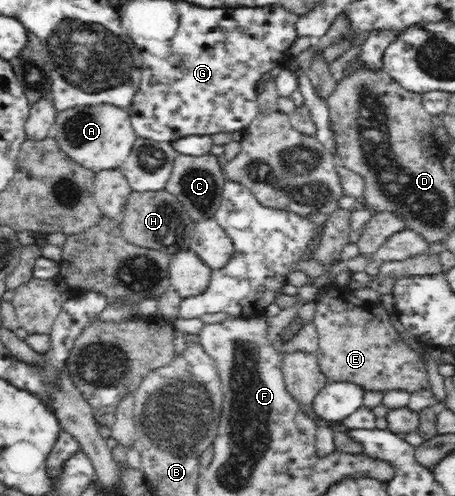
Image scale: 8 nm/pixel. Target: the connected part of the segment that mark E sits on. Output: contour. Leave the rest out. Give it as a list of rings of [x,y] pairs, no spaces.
[[[336,289],[324,296],[320,295],[315,304],[313,323],[319,338],[318,350],[315,354],[322,373],[326,374],[329,380],[350,382],[364,388],[365,391],[382,391],[384,393],[392,390],[412,393],[431,388],[424,361],[410,347],[408,340],[404,341],[398,336],[391,318],[392,314],[380,304],[366,302],[352,293],[348,293],[346,298],[342,298],[342,292],[339,290],[336,292]]]

